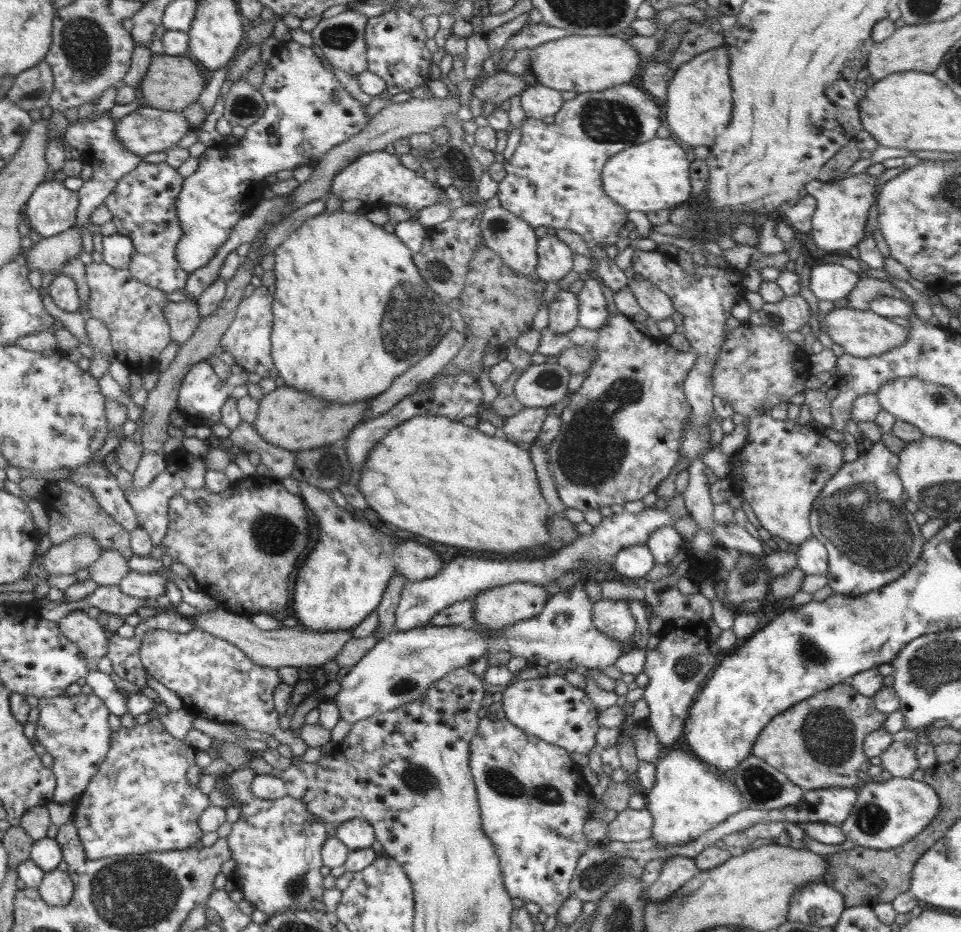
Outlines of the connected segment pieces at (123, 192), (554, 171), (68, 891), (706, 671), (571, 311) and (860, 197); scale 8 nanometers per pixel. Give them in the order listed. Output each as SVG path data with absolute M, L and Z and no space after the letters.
M144 159L128 174L118 180L104 204L112 214L116 232L131 239L134 246L127 268L136 280L169 294L185 288L188 278L175 257L175 247L182 236L176 214L176 197L183 187L184 178L177 169L164 162L150 163Z
M621 84L600 92L577 94L574 100L564 102L561 110L555 115L556 121L552 124L544 124L542 119L527 117L521 126L522 137L518 147L512 158L503 163L507 173L499 182L497 196L500 205L530 223L534 230L545 226L556 230L568 228L580 234L592 249L590 260L593 268L592 271L590 268L590 274L595 273L596 280L600 279L615 293L628 285L629 281L614 259L608 258L604 249L615 245L619 240L621 227L626 226L628 222L628 210L605 193L602 186L602 169L611 156L623 151L626 146L642 144L656 137L656 130L662 125L662 116L664 109L650 94L632 84Z
M59 869L44 873L37 889L39 897L50 906L64 906L74 894L74 884L69 873Z
M672 618L660 631L658 646L647 650L644 674L649 682L644 688L643 698L648 704L650 715L647 717L661 746L670 748L683 734L690 704L702 686L709 680L716 668L715 655L709 648L710 638L705 624L692 624L684 618Z
M569 289L560 290L548 306L550 328L554 334L568 334L572 328L578 326L578 298Z
M858 173L834 180L830 183L820 182L817 178L806 183L804 190L816 199L810 236L816 246L828 255L845 256L856 247L865 234L870 206L874 203L874 188L878 176Z

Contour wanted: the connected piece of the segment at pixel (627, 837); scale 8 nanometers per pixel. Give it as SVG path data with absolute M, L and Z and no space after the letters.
M628 807L608 823L605 841L636 842L650 839L652 825L654 822L648 810L634 810Z

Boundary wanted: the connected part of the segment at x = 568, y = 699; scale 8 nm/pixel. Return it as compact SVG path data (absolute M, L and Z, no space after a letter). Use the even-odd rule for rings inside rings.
M548 675L510 684L502 695L505 718L513 726L569 753L590 754L599 730L598 710L584 689L574 687L561 675Z

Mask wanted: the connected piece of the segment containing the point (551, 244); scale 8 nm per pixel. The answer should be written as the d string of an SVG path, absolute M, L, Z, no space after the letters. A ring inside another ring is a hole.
M556 235L538 238L537 257L536 274L543 281L558 282L573 270L574 254Z

